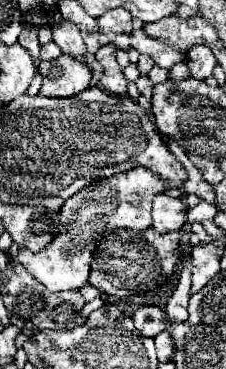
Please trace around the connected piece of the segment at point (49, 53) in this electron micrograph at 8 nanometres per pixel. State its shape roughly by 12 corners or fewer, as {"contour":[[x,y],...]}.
{"contour":[[56,43],[42,45],[42,61],[54,61],[62,55]]}

